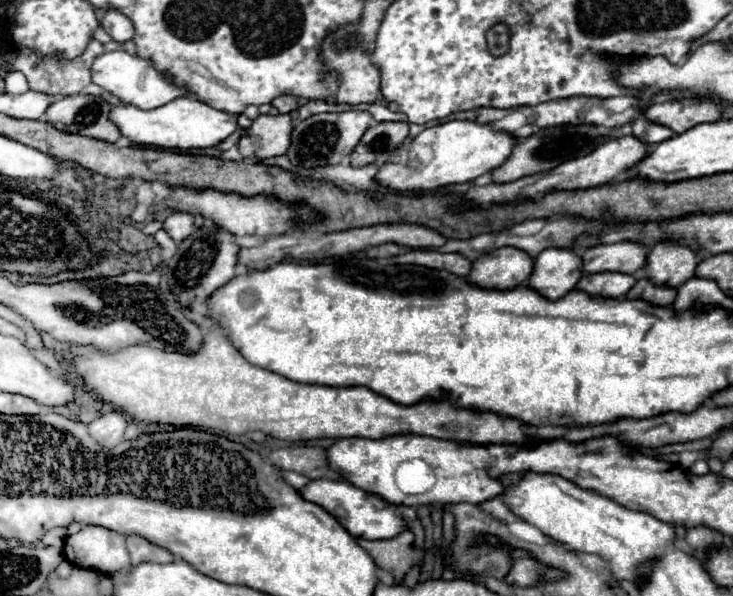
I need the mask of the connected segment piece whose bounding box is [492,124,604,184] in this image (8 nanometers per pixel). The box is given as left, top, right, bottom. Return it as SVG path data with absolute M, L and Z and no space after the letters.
M566 124L566 126L544 128L540 132L534 132L528 138L518 140L514 144L514 148L512 148L512 154L506 158L506 162L492 170L492 180L498 182L498 184L504 184L504 182L514 182L514 180L518 180L522 176L530 176L530 174L538 174L538 172L544 172L544 170L552 170L552 168L556 168L558 164L562 164L566 160L590 154L594 150L594 146L598 146L602 142L604 140L602 140L602 134L598 132L598 128L596 126L588 126L588 124L580 124L580 126Z

